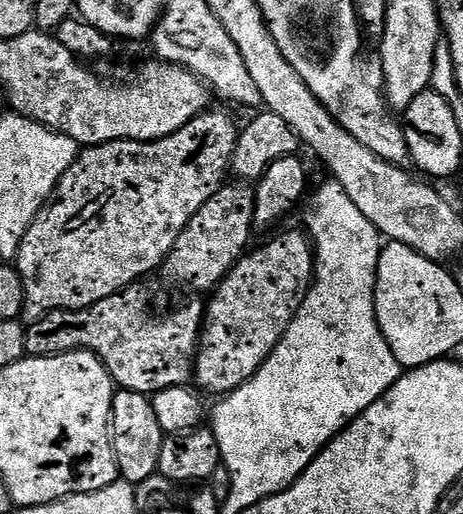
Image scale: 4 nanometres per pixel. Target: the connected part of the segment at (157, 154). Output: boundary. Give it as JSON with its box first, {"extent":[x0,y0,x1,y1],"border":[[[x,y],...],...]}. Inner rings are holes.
{"extent":[16,108,240,323],"border":[[[211,108],[205,114],[198,114],[184,128],[180,128],[174,134],[169,134],[167,138],[158,138],[155,142],[105,142],[99,146],[87,146],[79,153],[78,159],[64,172],[64,176],[58,181],[58,186],[54,190],[54,195],[49,198],[41,212],[34,217],[24,240],[18,249],[16,259],[16,269],[20,280],[24,284],[24,308],[22,318],[27,323],[40,320],[57,310],[79,310],[88,308],[96,304],[96,300],[104,300],[104,296],[112,296],[116,292],[125,290],[128,286],[133,286],[145,274],[150,274],[153,270],[157,271],[166,257],[170,254],[170,249],[176,244],[180,232],[204,208],[206,201],[211,198],[217,190],[227,181],[226,170],[231,169],[234,153],[238,147],[238,135],[240,133],[239,123],[234,123],[222,110]]]}

